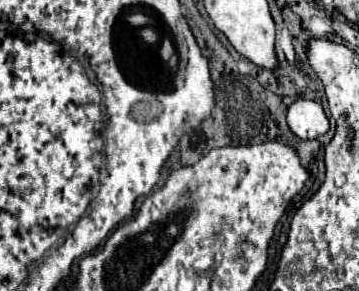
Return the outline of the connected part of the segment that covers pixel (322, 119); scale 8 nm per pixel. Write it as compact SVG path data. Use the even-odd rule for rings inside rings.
M298 99L288 107L288 125L300 139L318 139L330 129L322 105L310 99Z

